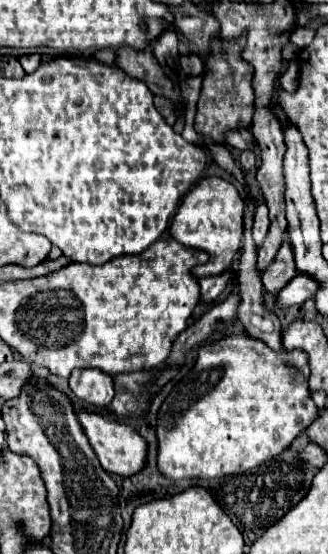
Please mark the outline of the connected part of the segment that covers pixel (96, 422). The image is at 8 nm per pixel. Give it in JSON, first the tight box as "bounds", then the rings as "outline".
{"bounds":[77,409,147,477],"outline":[[[85,409],[79,411],[77,417],[79,417],[79,423],[81,423],[85,435],[89,437],[89,443],[95,449],[95,453],[97,453],[97,457],[99,457],[105,471],[115,473],[119,477],[131,477],[131,475],[139,473],[145,467],[147,441],[131,425],[107,419],[99,413],[91,413],[91,411],[85,411]]]}

